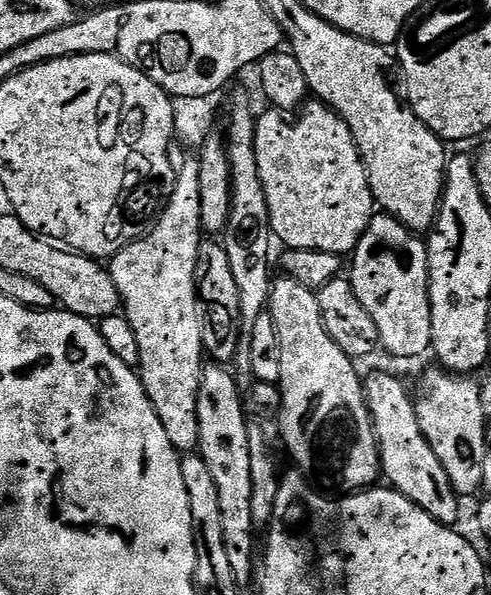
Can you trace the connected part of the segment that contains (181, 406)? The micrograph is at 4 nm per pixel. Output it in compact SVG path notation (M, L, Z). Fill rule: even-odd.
M192 158L177 168L175 188L167 197L163 211L146 236L126 244L123 249L110 257L109 271L119 291L122 311L128 322L132 324L140 346L140 360L137 367L139 379L147 397L153 402L153 410L157 410L157 418L161 418L161 426L165 426L165 434L169 434L169 442L173 442L176 452L191 454L199 447L199 423L197 422L197 396L199 383L205 367L205 349L203 347L203 317L197 291L195 271L201 237L204 235L201 216L201 182L199 181L199 161Z

